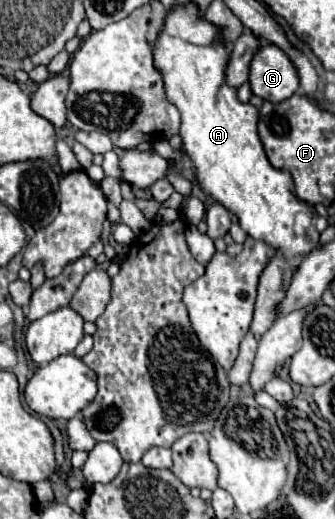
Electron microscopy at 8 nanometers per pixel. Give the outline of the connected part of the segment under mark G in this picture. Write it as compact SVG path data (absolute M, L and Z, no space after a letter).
M265 45L251 59L249 85L251 93L265 101L285 101L299 89L299 77L277 45Z

